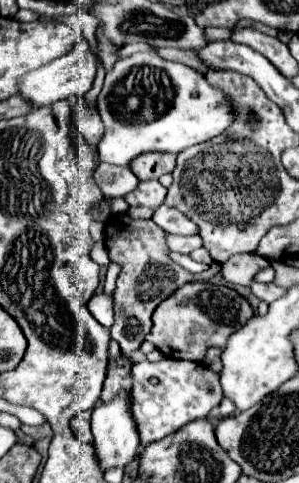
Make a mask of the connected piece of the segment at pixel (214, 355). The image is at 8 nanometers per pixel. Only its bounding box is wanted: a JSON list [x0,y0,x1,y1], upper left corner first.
[202,347,222,373]

